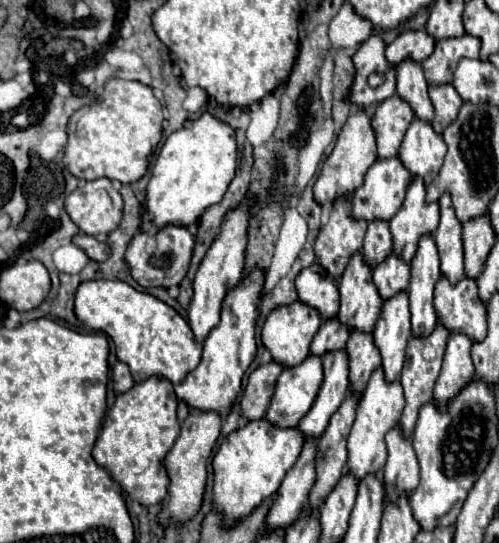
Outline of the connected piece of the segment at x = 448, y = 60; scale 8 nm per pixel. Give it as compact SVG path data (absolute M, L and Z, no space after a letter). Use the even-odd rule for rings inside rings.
M463 34L459 38L437 40L435 52L423 60L425 78L429 84L443 84L453 80L453 72L461 58L479 58L479 38Z

